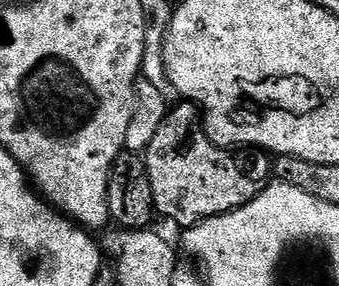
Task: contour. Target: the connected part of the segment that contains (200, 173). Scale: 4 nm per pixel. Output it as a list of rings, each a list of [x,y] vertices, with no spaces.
[[[178,102],[178,105],[167,111],[160,130],[156,130],[156,138],[152,138],[146,147],[144,159],[148,170],[148,182],[152,182],[152,198],[154,210],[159,217],[167,216],[174,224],[182,224],[183,229],[194,227],[202,220],[219,216],[225,212],[236,210],[252,198],[264,191],[272,180],[272,160],[265,151],[258,150],[249,156],[249,151],[231,151],[213,144],[208,138],[206,127],[202,124],[202,113],[196,104]]]

